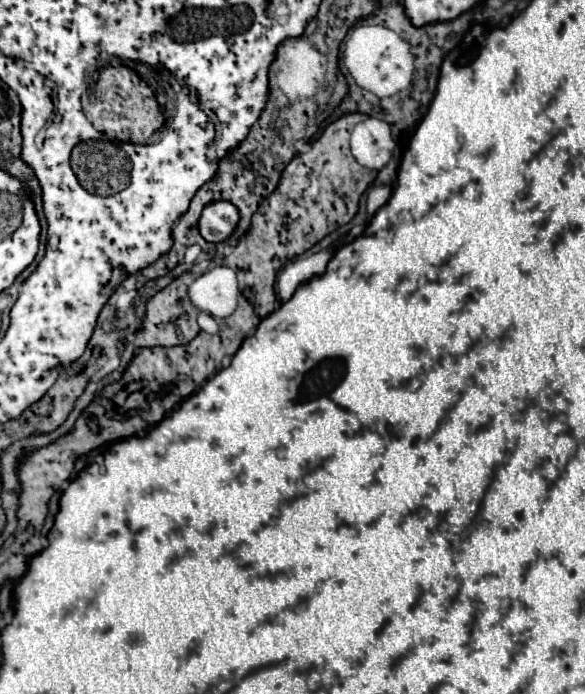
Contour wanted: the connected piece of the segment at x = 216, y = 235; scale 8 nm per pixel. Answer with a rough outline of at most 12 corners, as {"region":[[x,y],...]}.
{"region":[[218,200],[204,206],[198,230],[222,242],[238,224],[238,208]]}

